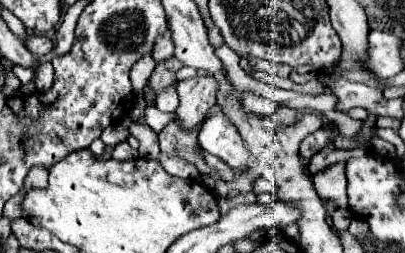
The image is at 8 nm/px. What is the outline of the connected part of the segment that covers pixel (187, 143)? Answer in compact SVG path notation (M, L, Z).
M178 121L174 123L168 123L160 133L158 133L158 139L160 139L160 149L164 155L168 157L180 157L192 165L198 167L200 173L208 173L212 177L218 179L218 175L206 167L206 159L202 155L202 149L198 145L198 129L194 131L186 131L178 125Z

